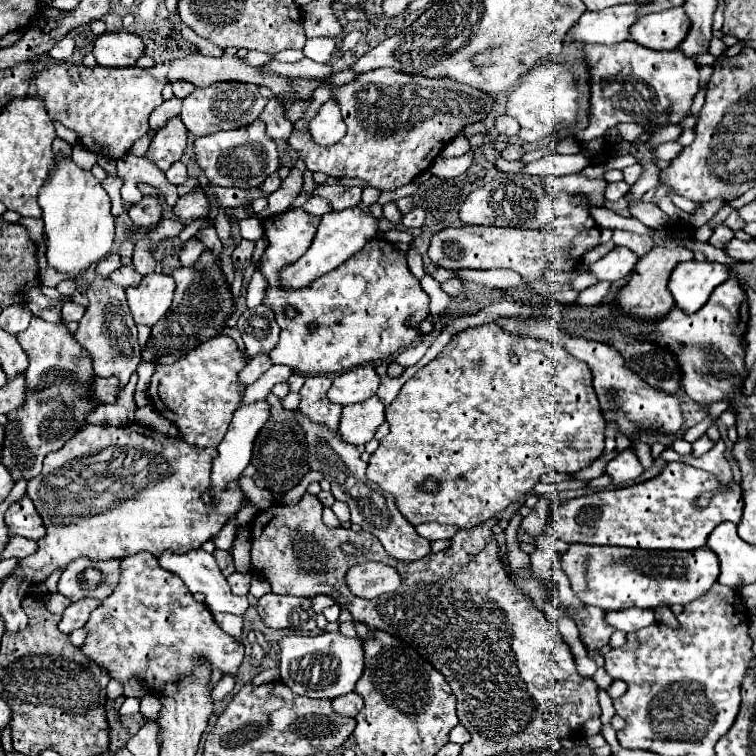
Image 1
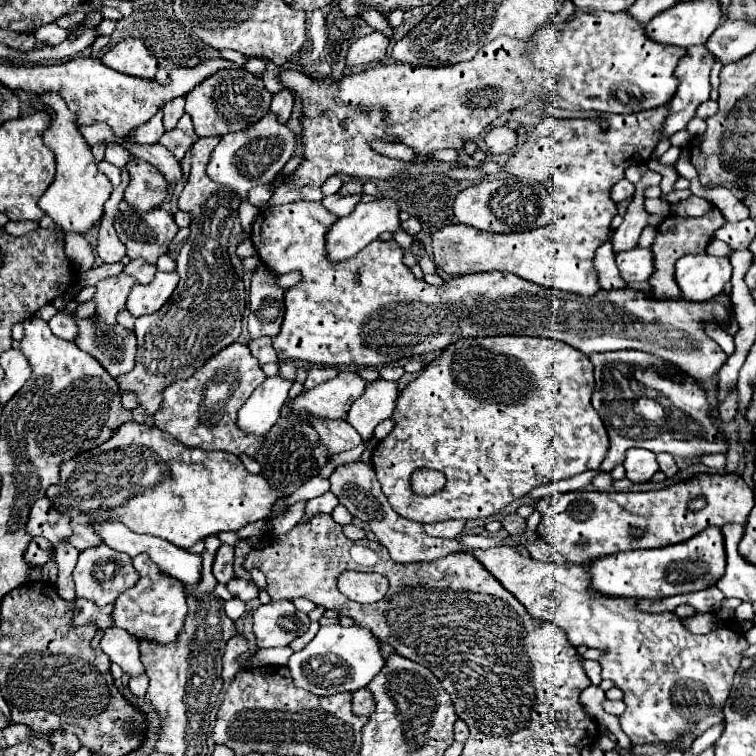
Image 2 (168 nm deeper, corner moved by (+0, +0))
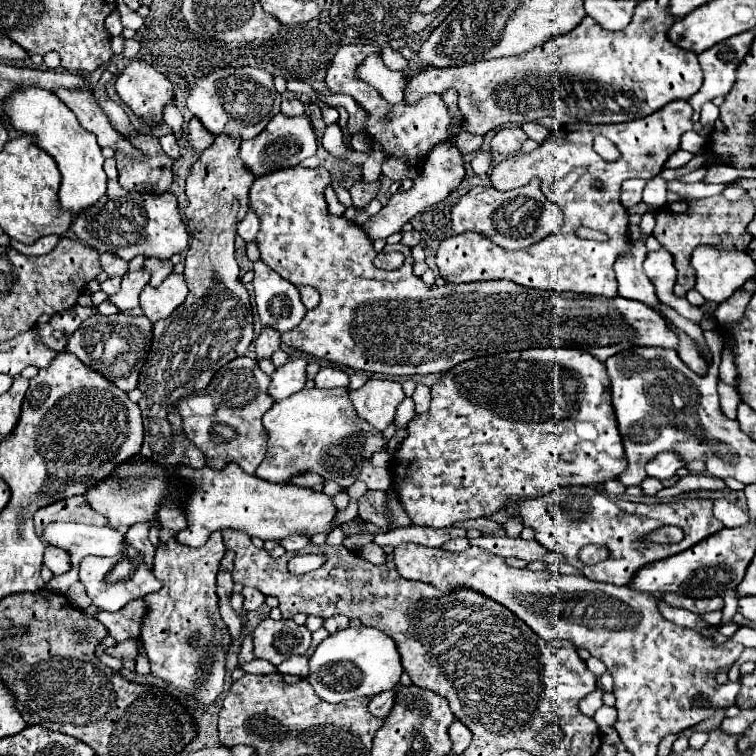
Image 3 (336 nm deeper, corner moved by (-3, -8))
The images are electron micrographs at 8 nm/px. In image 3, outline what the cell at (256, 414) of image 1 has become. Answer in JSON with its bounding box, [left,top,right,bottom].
[269,357,307,401]

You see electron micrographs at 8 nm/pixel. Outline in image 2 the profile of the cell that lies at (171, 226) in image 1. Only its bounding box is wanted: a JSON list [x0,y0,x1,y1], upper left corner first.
[114,201,178,263]

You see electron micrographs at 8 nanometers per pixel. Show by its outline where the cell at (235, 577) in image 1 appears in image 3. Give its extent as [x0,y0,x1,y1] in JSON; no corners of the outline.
[241,587,265,611]

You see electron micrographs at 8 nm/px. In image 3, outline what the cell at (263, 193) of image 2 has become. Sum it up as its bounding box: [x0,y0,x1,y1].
[237,209,259,241]

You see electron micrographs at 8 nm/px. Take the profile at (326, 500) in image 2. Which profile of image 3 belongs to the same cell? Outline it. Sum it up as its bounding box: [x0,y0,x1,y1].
[281,535,311,551]

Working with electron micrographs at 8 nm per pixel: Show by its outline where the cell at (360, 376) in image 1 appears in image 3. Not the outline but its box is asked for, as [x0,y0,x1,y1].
[255,387,391,491]

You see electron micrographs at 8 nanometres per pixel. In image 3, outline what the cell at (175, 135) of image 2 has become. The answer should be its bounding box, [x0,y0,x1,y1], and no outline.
[187,117,213,151]

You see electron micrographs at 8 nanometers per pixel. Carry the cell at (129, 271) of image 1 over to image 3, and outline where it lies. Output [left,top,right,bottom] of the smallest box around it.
[143,259,173,287]

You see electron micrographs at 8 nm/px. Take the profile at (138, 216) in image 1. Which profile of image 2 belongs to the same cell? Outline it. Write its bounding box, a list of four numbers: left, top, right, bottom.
[124,159,170,211]

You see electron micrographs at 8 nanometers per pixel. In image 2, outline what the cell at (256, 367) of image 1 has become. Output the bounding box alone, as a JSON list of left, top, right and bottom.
[248,337,278,365]

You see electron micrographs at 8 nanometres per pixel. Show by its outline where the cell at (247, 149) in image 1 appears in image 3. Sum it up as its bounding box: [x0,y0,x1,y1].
[239,113,317,177]

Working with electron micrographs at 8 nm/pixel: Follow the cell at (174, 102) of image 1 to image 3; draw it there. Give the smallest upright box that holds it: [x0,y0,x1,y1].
[101,253,127,277]

